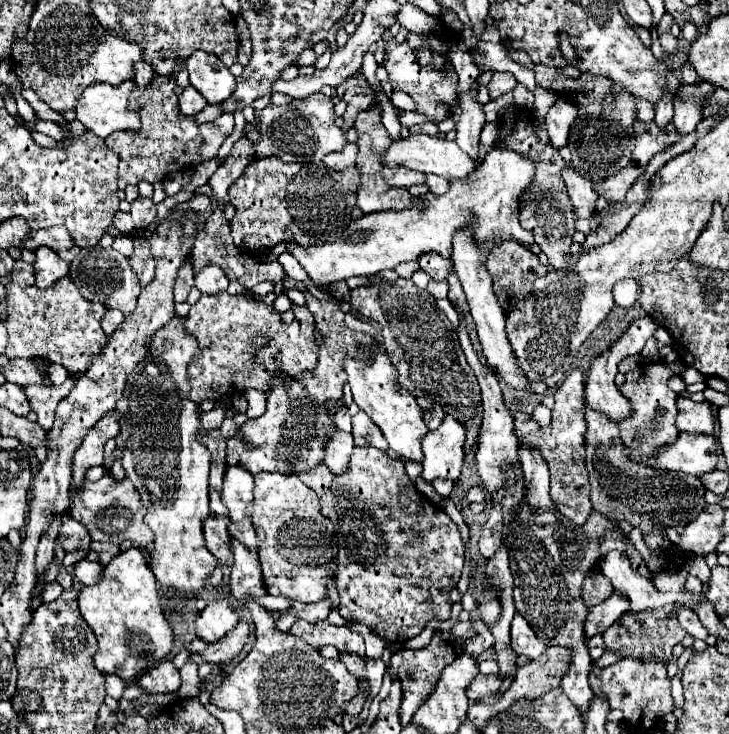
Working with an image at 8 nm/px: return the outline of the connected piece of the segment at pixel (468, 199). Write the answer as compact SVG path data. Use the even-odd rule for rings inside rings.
M493 147L479 165L479 171L475 171L475 179L467 179L467 183L459 179L451 181L449 193L427 193L423 197L413 197L413 207L403 211L389 209L367 213L351 221L349 229L335 243L309 249L295 245L291 255L303 265L313 281L333 283L353 275L375 275L383 269L395 269L399 263L417 261L429 251L449 259L453 237L459 231L471 231L477 243L485 243L493 235L505 235L523 245L531 245L533 235L519 225L519 203L521 195L533 185L533 181L533 159L507 147Z

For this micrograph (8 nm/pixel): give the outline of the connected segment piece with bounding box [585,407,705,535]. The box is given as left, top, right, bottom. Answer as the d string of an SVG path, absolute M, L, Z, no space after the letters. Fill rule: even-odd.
M585 411L587 421L587 469L591 481L591 503L593 509L613 521L627 521L643 535L647 533L661 533L667 535L669 527L687 525L695 515L699 515L705 507L705 489L699 477L677 473L677 471L663 471L651 469L643 465L631 463L623 451L619 451L619 429L615 423L607 423L599 411Z

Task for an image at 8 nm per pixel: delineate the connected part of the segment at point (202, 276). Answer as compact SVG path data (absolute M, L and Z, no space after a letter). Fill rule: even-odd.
M209 265L205 269L201 269L197 275L195 275L195 287L201 291L201 293L209 293L209 295L217 295L221 291L225 291L229 285L225 273L221 267L217 265Z

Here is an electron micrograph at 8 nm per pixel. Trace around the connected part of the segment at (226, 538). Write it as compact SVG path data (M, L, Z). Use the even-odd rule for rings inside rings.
M211 515L211 519L207 519L207 523L203 523L203 533L205 533L205 543L207 549L217 557L217 561L223 567L231 567L233 563L233 547L231 547L231 535L229 535L229 519L215 519L215 515Z

